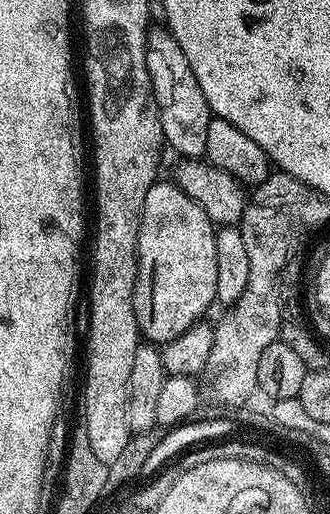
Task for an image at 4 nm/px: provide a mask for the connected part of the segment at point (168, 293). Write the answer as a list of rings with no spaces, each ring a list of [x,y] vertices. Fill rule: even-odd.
[[[156,180],[145,192],[139,221],[139,275],[135,285],[135,315],[142,337],[153,344],[166,344],[181,336],[204,317],[207,305],[215,302],[217,292],[216,227],[205,212],[186,194],[178,181]]]

